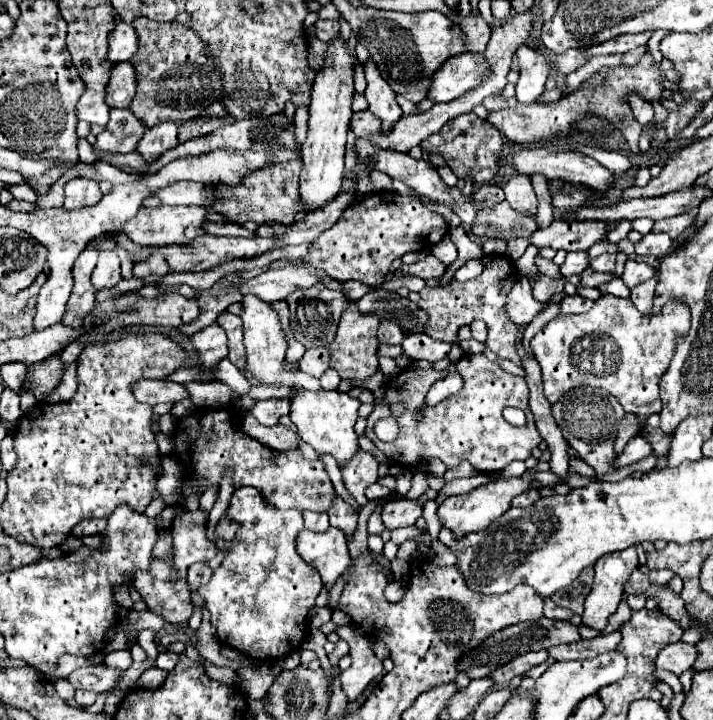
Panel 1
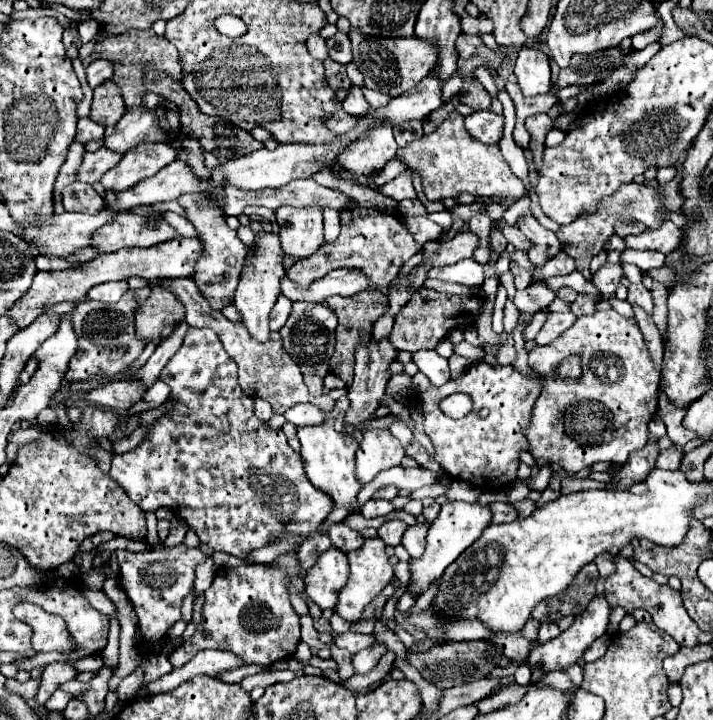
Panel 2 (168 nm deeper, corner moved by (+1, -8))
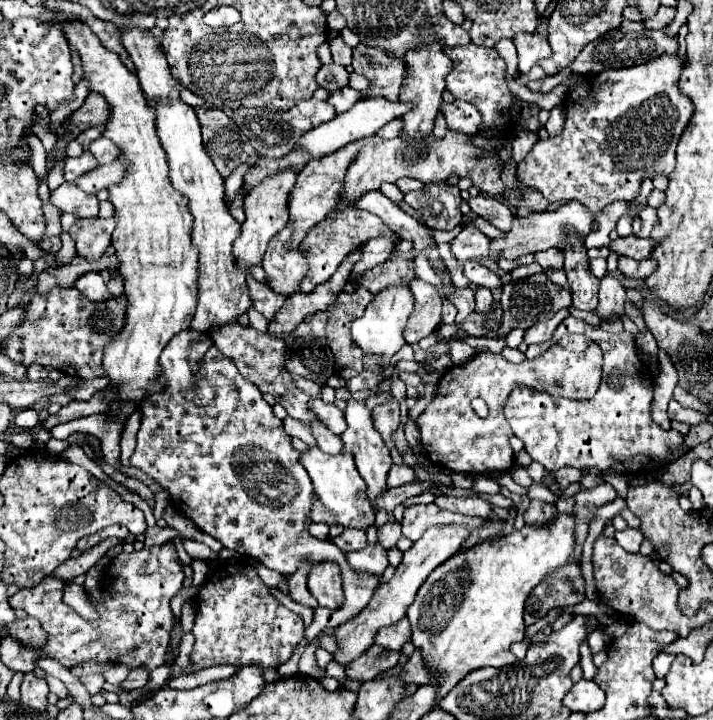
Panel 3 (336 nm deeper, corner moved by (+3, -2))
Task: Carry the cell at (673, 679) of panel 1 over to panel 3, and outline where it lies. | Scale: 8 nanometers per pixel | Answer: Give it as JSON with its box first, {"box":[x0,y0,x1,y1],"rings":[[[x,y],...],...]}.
{"box":[653,653,675,679],"rings":[[[659,653],[659,655],[655,657],[653,669],[655,669],[655,675],[657,675],[659,679],[663,679],[663,677],[667,675],[667,671],[669,671],[673,659],[675,659],[675,655],[671,655],[671,653]]]}

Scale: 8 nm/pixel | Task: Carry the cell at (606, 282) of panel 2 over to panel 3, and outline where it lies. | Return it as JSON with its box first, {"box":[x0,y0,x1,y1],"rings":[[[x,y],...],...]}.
{"box":[597,275,625,321],"rings":[[[605,275],[601,279],[597,315],[603,321],[611,321],[613,317],[621,319],[625,315],[625,289],[619,283],[617,275]]]}

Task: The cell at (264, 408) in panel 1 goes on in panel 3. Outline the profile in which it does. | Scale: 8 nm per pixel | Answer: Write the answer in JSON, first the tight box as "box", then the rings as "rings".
{"box":[309,399,347,435],"rings":[[[311,399],[309,407],[311,407],[311,411],[313,411],[333,433],[341,435],[341,433],[345,431],[345,427],[347,427],[345,415],[343,415],[343,411],[337,409],[333,403],[327,405],[327,403],[323,403],[321,399]]]}

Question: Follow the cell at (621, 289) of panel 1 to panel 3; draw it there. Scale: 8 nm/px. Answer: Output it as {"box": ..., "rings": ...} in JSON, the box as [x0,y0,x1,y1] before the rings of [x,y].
{"box":[451,225,505,275],"rings":[[[467,225],[453,241],[451,241],[451,253],[457,261],[477,261],[491,271],[497,271],[497,275],[505,275],[499,267],[493,267],[493,263],[485,263],[485,255],[489,255],[489,237],[485,237],[477,227]]]}

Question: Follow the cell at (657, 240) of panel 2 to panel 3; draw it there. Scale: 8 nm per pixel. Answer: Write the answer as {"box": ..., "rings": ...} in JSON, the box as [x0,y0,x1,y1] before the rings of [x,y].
{"box":[609,235,653,259],"rings":[[[635,235],[629,237],[619,237],[611,241],[609,249],[615,251],[621,257],[633,257],[633,259],[647,259],[649,253],[653,251],[653,241],[651,239],[637,239]]]}

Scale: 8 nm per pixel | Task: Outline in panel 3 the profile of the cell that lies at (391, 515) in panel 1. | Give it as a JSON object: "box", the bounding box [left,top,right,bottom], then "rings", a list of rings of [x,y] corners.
{"box":[377,521,401,549],"rings":[[[397,521],[385,523],[385,525],[379,529],[379,533],[377,533],[377,541],[379,541],[385,549],[393,549],[395,543],[399,541],[399,537],[401,537],[401,525],[399,525]]]}

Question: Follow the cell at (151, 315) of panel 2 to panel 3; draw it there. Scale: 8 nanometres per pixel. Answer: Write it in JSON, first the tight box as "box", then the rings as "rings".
{"box":[37,9,197,417],"rings":[[[51,9],[51,17],[37,17],[41,23],[49,23],[59,27],[61,23],[67,23],[63,29],[69,47],[79,55],[81,67],[83,67],[83,79],[89,81],[89,93],[101,95],[109,105],[109,119],[105,123],[103,137],[111,139],[121,155],[119,161],[127,165],[127,173],[123,179],[115,185],[109,185],[109,201],[115,207],[115,221],[117,227],[113,231],[113,249],[119,259],[117,273],[123,279],[123,295],[127,299],[127,319],[125,327],[119,331],[119,335],[105,347],[105,359],[103,369],[109,377],[109,389],[115,389],[115,399],[111,401],[107,415],[117,417],[121,413],[121,407],[129,401],[137,409],[145,395],[153,395],[157,391],[163,391],[163,383],[159,383],[161,367],[159,367],[159,355],[167,347],[167,343],[181,331],[189,329],[193,319],[193,307],[197,305],[197,249],[191,243],[191,231],[193,231],[193,215],[189,211],[189,203],[185,201],[185,195],[181,195],[169,179],[169,161],[165,155],[165,149],[161,147],[161,141],[157,137],[155,127],[155,111],[153,105],[145,99],[145,93],[139,85],[139,79],[133,71],[129,71],[117,53],[105,49],[99,41],[99,37],[85,25],[85,21],[79,15],[65,15],[57,9]]]}

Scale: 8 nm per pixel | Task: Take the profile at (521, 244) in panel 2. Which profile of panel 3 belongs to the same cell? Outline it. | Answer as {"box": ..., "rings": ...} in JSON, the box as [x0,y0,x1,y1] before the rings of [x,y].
{"box":[467,195,513,231],"rings":[[[479,195],[479,197],[471,197],[467,203],[469,203],[469,207],[471,207],[471,211],[473,211],[475,215],[483,217],[485,221],[489,221],[491,225],[495,225],[495,227],[501,229],[501,231],[509,231],[513,213],[511,213],[511,209],[509,209],[507,205],[503,205],[499,199]]]}

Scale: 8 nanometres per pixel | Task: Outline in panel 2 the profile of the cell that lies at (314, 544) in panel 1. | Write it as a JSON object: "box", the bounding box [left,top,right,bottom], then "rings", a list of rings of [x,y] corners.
{"box":[305,547,349,609],"rings":[[[331,547],[317,557],[313,567],[307,569],[305,591],[321,609],[333,609],[337,593],[347,583],[347,577],[349,565],[345,553]]]}

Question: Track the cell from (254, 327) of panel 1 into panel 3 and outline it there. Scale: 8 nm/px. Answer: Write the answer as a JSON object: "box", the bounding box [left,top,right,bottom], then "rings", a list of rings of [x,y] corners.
{"box":[233,167,297,273],"rings":[[[289,167],[283,169],[275,175],[265,177],[261,183],[257,183],[247,195],[245,195],[245,223],[241,225],[241,235],[237,237],[235,245],[233,245],[233,253],[237,257],[237,265],[247,273],[249,265],[261,265],[261,259],[265,255],[265,249],[269,245],[269,239],[273,235],[277,235],[277,231],[281,231],[287,223],[287,215],[285,215],[285,195],[289,195],[289,191],[293,189],[293,183],[297,179],[297,173]]]}

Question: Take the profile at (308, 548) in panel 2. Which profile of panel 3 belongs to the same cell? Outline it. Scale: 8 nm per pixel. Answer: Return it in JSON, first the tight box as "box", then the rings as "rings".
{"box":[289,563,318,609],"rings":[[[303,563],[299,567],[299,571],[291,575],[291,579],[289,579],[289,595],[291,595],[291,599],[295,603],[301,603],[301,605],[311,607],[311,609],[317,609],[318,602],[311,597],[309,589],[307,589],[307,583],[305,583],[309,569],[311,569],[311,563]]]}

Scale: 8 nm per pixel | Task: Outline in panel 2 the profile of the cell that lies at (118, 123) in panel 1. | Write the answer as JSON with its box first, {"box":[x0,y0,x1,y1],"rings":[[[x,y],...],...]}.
{"box":[77,147,123,183],"rings":[[[101,147],[93,153],[85,153],[83,155],[83,165],[79,167],[77,179],[83,183],[93,183],[99,181],[113,165],[117,165],[121,161],[123,153],[113,153],[107,147]]]}

